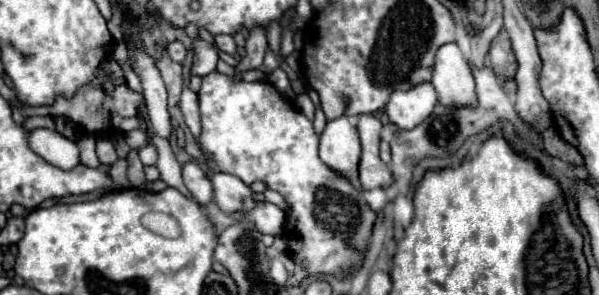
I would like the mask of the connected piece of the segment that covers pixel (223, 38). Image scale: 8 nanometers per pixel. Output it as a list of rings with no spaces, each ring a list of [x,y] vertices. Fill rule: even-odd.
[[[219,33],[219,35],[215,35],[213,39],[215,39],[215,47],[217,47],[219,51],[229,53],[229,55],[235,55],[235,53],[237,53],[237,45],[235,45],[235,41],[233,41],[231,35]]]

